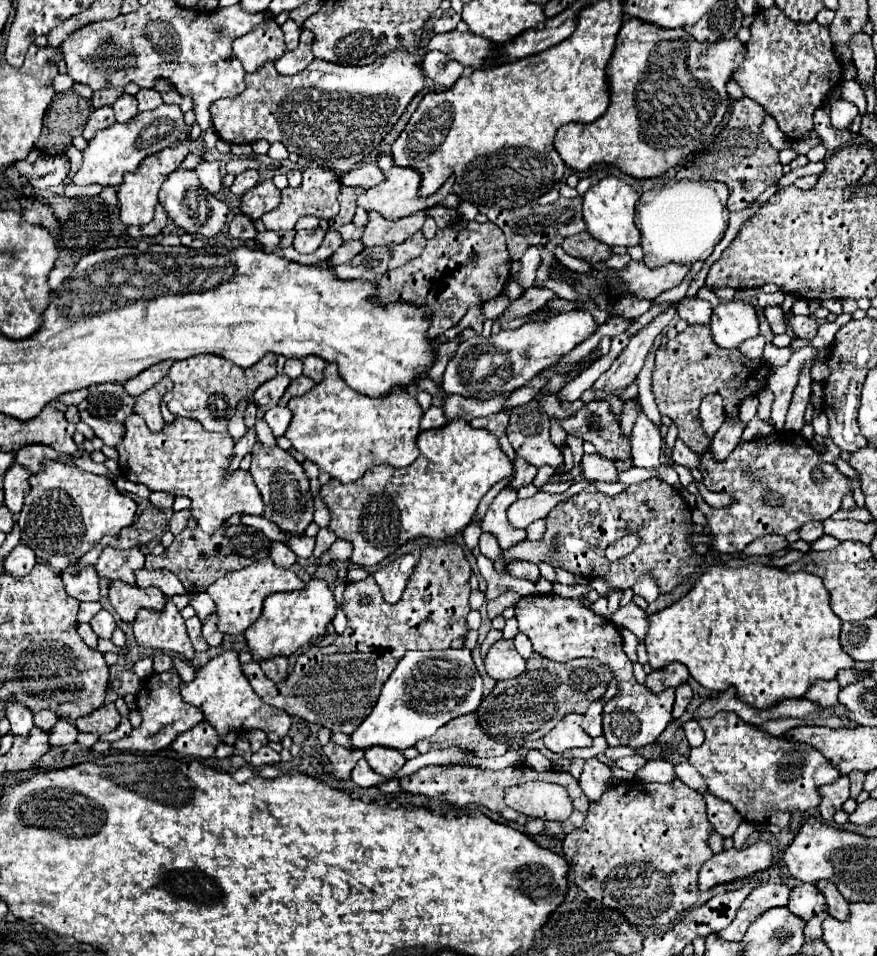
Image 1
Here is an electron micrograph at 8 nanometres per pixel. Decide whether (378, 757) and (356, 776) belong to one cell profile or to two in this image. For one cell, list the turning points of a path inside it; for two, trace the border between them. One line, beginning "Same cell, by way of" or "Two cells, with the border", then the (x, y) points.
Two cells, with the border (364, 757), (373, 772), (388, 779)

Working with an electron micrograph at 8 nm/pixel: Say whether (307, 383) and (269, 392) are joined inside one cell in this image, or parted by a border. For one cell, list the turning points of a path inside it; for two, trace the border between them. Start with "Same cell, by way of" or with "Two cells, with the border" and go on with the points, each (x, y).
Two cells, with the border (278, 405), (281, 396), (283, 396), (285, 390), (287, 390), (287, 388), (289, 387), (289, 384), (291, 383), (292, 379)

